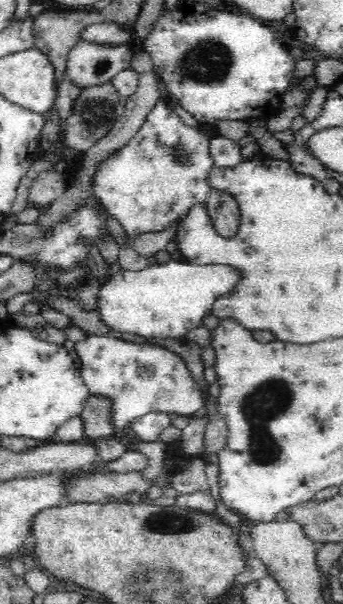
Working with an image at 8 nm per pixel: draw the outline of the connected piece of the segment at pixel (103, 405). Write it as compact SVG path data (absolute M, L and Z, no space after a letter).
M90 394L80 414L84 424L84 439L93 442L112 437L114 426L111 418L112 402L104 396Z

